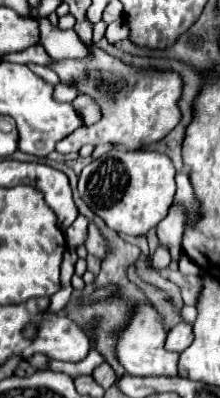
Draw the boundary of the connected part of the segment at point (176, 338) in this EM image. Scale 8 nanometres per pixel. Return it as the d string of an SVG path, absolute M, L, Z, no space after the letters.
M180 323L168 331L166 337L166 349L174 353L182 353L192 345L192 325L190 323Z

